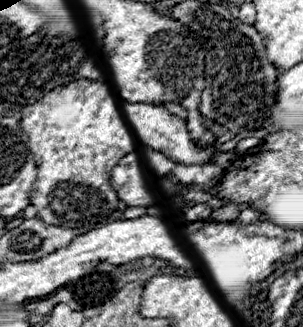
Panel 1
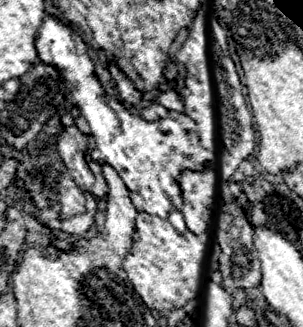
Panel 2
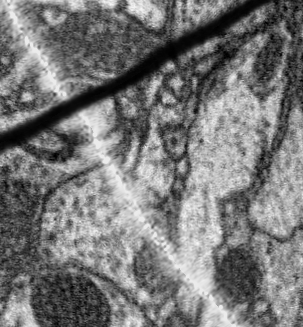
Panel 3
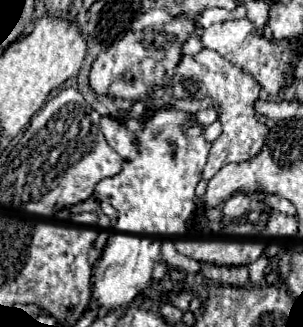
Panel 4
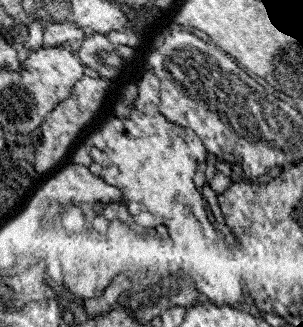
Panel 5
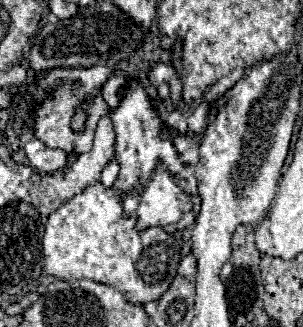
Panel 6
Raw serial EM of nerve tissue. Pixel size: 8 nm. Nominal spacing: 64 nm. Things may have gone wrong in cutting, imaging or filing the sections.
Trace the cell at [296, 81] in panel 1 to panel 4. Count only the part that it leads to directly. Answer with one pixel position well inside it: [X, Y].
[152, 197]

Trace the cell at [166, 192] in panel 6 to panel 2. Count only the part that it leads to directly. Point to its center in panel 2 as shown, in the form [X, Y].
[201, 187]

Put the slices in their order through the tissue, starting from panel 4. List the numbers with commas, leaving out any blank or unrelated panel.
4, 5, 2, 6, 3, 1

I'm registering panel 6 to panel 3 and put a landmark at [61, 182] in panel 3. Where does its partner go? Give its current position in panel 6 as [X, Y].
[60, 198]

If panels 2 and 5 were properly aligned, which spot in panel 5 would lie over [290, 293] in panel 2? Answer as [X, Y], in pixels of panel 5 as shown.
[80, 0]

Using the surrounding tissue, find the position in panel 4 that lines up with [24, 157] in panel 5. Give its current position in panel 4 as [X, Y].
[282, 120]

